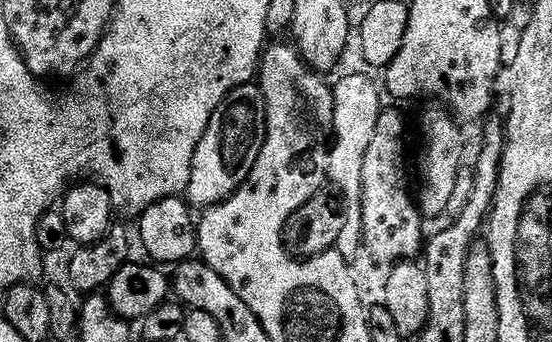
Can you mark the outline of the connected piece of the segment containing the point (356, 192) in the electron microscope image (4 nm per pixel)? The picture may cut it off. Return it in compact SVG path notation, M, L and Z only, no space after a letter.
M350 74L335 83L335 132L334 159L328 168L328 179L350 198L359 199L363 195L363 169L370 144L374 140L380 113L384 103L375 82L364 74Z

